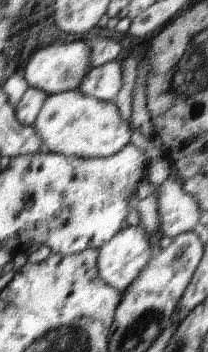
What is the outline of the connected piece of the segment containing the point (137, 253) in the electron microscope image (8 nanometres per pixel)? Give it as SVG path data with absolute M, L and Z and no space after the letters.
M128 225L99 249L99 275L114 288L128 288L151 262L154 250L149 234L139 225Z

